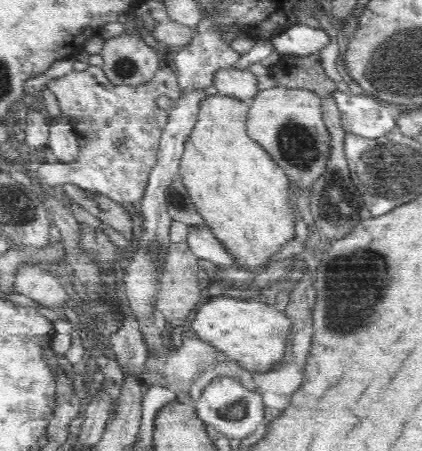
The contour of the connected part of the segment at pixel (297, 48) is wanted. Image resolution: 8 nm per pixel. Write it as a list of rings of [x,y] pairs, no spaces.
[[[293,25],[288,28],[288,31],[276,35],[271,43],[280,57],[287,55],[305,56],[324,49],[330,43],[330,37],[322,28]]]

